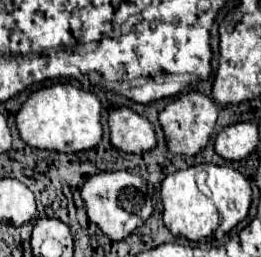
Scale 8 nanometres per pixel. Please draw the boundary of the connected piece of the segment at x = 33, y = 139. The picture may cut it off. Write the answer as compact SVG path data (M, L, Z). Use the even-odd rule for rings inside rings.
M55 83L29 95L17 113L17 129L21 139L37 149L51 149L59 153L77 153L93 149L101 143L101 101L95 93L73 87L71 83Z

